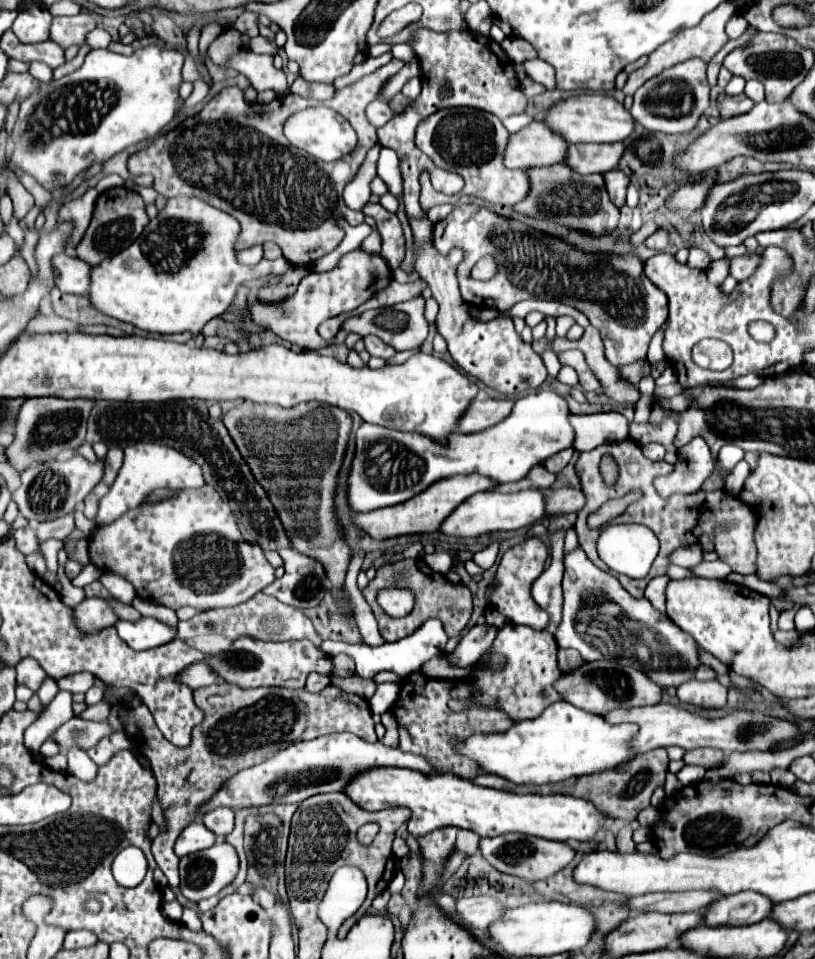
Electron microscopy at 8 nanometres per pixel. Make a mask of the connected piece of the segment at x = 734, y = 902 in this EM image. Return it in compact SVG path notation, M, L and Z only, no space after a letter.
M755 891L725 895L709 905L705 913L705 923L711 927L759 923L761 919L771 917L773 905L775 903L769 897Z

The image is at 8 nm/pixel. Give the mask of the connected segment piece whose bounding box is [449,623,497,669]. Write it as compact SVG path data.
M475 625L461 641L459 645L455 647L455 651L451 653L449 657L449 663L453 667L459 667L459 669L469 669L473 667L479 657L493 645L493 639L497 635L497 627L493 625Z

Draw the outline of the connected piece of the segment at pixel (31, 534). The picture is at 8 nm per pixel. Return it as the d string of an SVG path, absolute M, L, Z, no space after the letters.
M25 525L25 527L17 529L17 531L13 533L13 537L15 537L15 541L17 541L17 549L19 549L21 553L31 555L31 553L39 551L39 541L37 541L35 531L33 531L31 525Z

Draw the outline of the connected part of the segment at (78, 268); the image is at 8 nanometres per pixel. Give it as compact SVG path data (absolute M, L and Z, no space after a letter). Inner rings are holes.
M63 253L53 259L53 267L55 267L55 285L63 293L73 293L73 295L89 293L89 273L93 271L91 265Z

